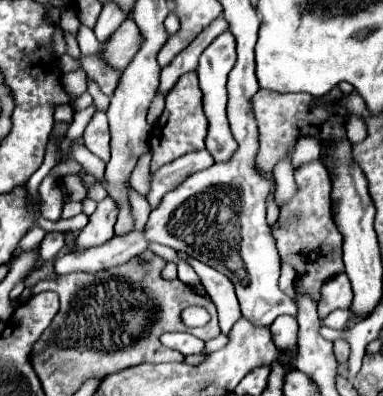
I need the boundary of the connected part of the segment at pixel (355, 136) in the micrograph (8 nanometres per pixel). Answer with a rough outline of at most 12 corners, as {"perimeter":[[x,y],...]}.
{"perimeter":[[349,115],[345,121],[351,143],[361,143],[367,137],[365,119]]}

